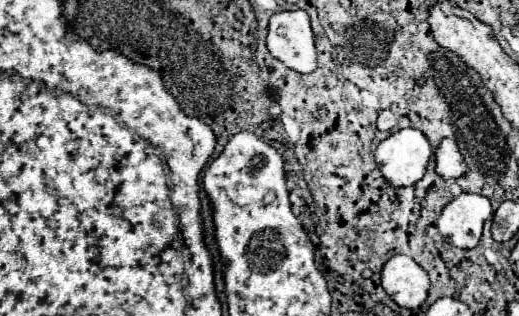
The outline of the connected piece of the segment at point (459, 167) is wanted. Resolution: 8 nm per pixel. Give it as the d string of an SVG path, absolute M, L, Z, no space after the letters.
M443 138L435 150L435 170L443 178L459 178L467 172L467 164L453 138Z

